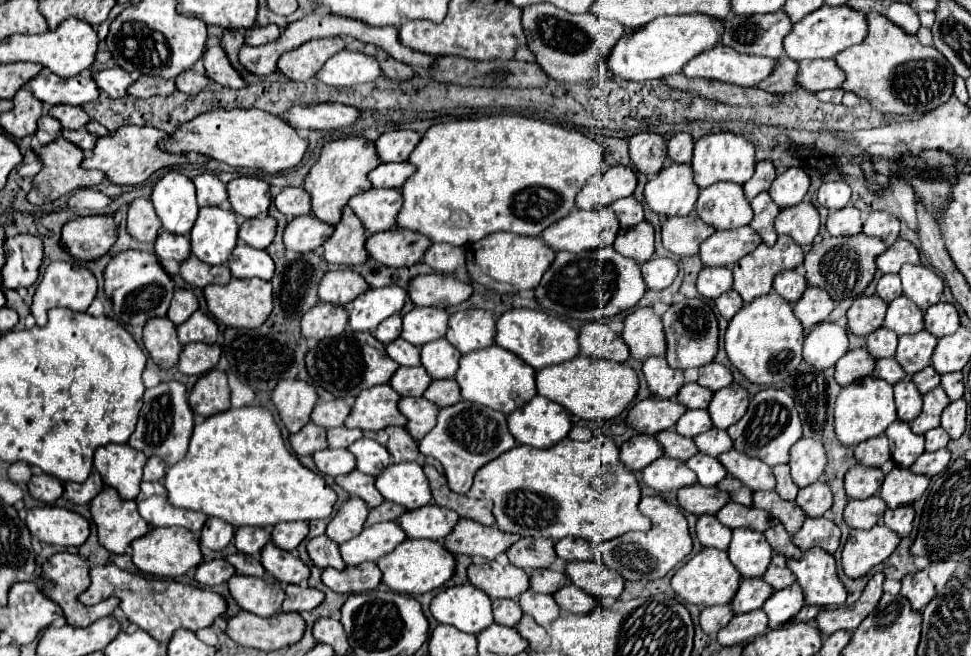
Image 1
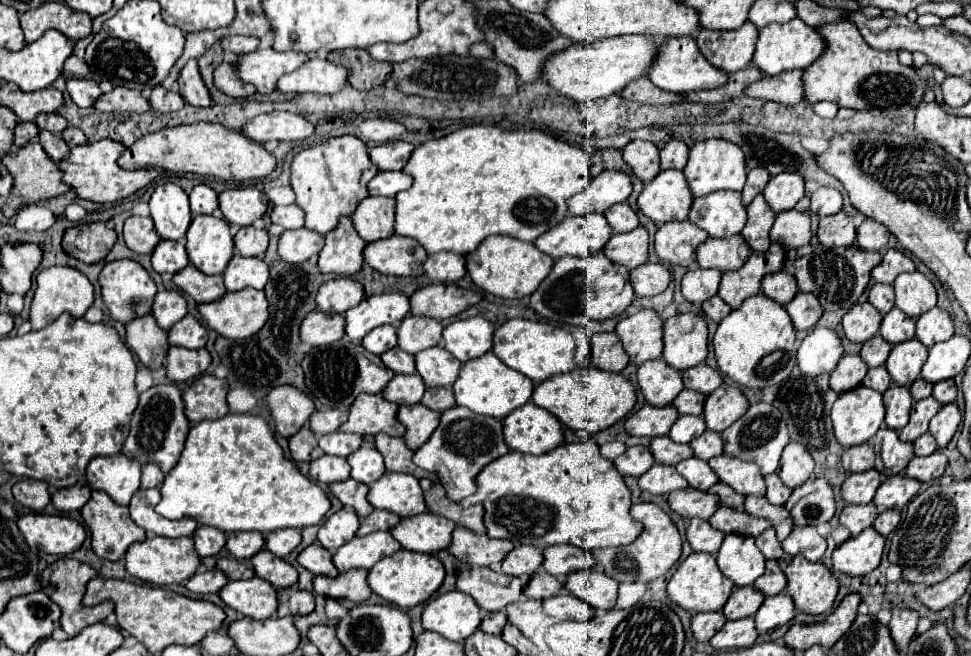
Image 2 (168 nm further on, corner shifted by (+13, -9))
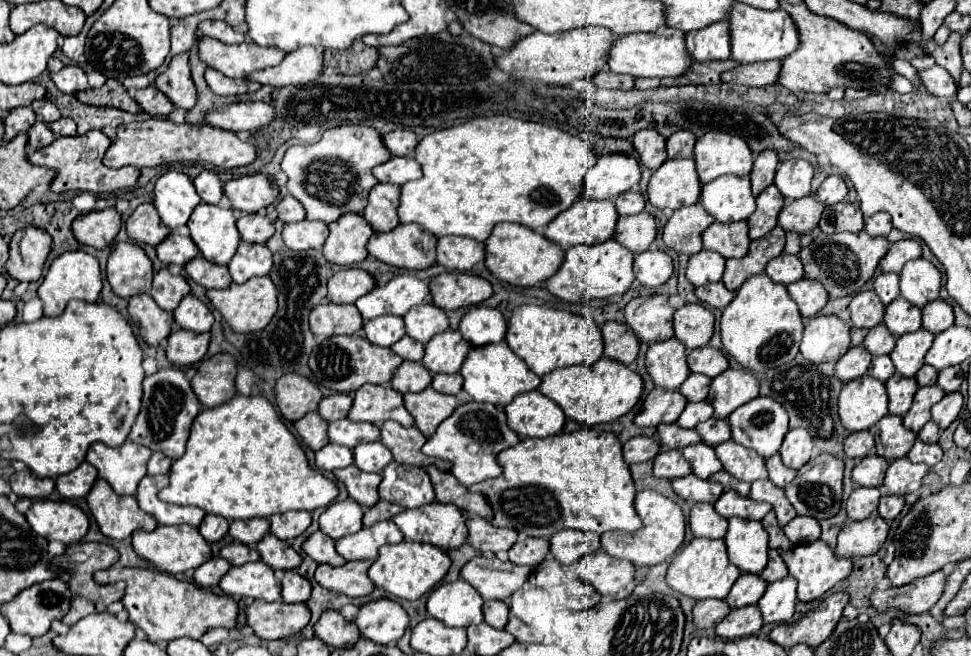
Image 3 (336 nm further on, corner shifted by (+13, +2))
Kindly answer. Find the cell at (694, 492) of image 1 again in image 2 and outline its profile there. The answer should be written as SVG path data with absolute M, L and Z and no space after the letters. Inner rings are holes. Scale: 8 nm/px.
M685 488L685 490L675 490L669 494L669 506L681 518L709 520L719 508L719 498L709 492L697 492L693 488Z

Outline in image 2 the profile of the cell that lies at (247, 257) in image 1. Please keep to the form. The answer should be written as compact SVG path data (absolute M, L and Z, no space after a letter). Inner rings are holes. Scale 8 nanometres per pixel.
M233 254L223 272L223 280L229 292L237 292L247 286L261 290L269 280L269 268L261 258L245 258Z

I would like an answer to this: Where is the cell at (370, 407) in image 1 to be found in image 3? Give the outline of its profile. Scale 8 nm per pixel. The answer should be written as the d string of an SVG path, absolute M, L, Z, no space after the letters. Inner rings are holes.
M363 385L355 393L353 407L349 411L351 421L369 421L381 427L387 419L401 423L403 427L413 425L413 417L403 405L403 395L391 385Z

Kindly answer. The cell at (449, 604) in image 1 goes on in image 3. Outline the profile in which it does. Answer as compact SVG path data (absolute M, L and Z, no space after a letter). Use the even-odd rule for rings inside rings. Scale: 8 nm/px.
M465 579L439 585L427 599L431 617L449 627L469 627L483 623L483 599Z

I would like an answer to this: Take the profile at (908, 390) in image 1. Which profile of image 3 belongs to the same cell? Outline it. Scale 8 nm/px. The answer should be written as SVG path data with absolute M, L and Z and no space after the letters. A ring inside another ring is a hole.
M895 373L885 385L887 385L887 393L889 393L889 413L903 417L911 407L915 391L919 389L915 377L903 377L903 375Z

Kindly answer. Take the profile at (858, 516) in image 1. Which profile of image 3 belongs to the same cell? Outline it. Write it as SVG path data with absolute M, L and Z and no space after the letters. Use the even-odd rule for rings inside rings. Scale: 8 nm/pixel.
M857 487L851 497L847 499L847 515L851 521L863 521L871 517L877 511L879 503L879 489L869 489L869 487Z

